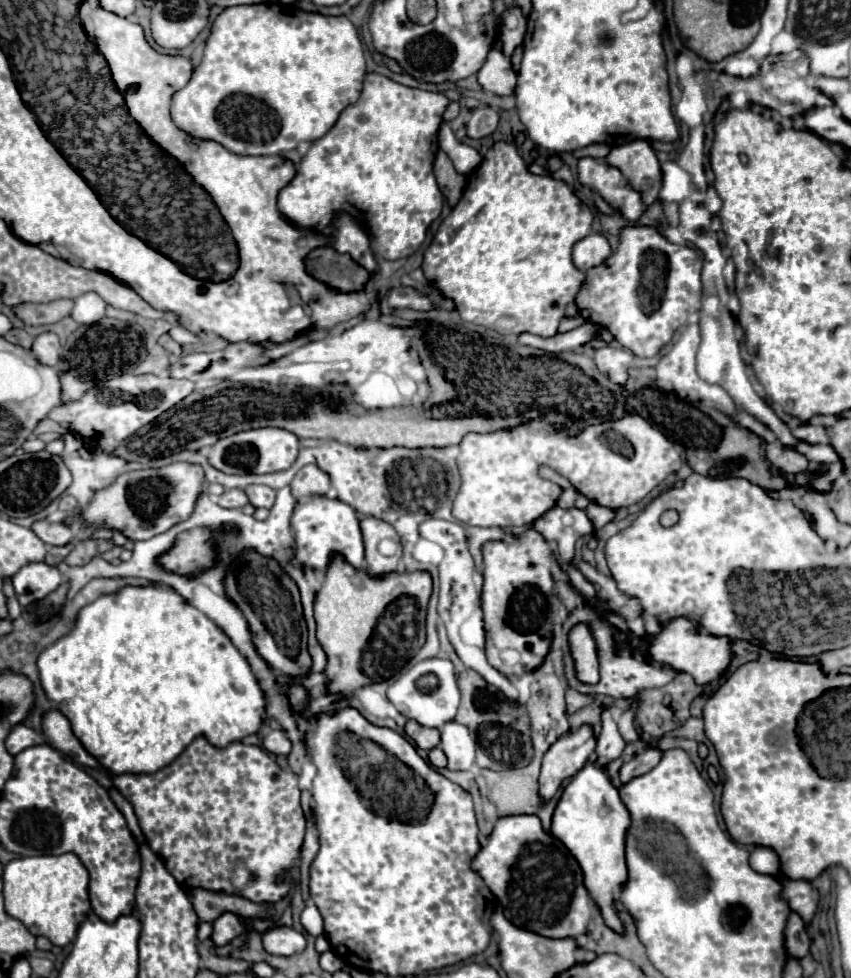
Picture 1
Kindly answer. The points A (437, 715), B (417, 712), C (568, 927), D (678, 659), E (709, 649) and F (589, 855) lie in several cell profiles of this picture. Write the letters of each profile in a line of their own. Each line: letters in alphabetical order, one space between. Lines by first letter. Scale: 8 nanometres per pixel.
A B
C
D E
F

